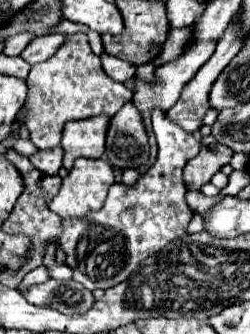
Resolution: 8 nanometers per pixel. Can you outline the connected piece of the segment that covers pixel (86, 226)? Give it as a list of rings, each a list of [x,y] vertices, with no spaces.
[[[152,111],[152,127],[158,141],[156,161],[128,187],[114,183],[100,211],[84,219],[64,219],[60,247],[66,253],[66,265],[74,271],[74,281],[86,289],[108,289],[128,279],[130,273],[146,257],[154,255],[170,241],[186,237],[186,227],[192,219],[192,209],[186,203],[186,185],[182,179],[184,165],[198,153],[200,141],[182,131],[176,123],[164,117],[164,111]]]

